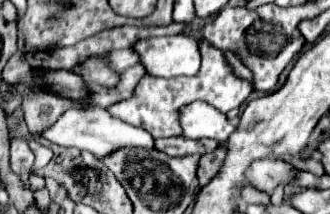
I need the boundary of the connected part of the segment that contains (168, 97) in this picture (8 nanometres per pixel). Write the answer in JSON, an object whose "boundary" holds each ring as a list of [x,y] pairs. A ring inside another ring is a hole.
{"boundary":[[[200,41],[200,53],[202,53],[202,67],[198,71],[198,75],[194,77],[174,77],[174,79],[162,79],[162,77],[152,77],[146,75],[134,95],[126,101],[120,101],[116,105],[112,105],[108,111],[116,117],[122,119],[134,127],[146,129],[152,137],[172,137],[172,135],[180,135],[180,123],[178,123],[178,109],[182,105],[188,105],[192,101],[206,101],[210,105],[214,105],[216,109],[220,109],[222,113],[228,113],[232,109],[238,109],[250,95],[252,95],[252,85],[246,79],[240,79],[232,65],[228,65],[224,51],[208,45],[206,41]]]}

